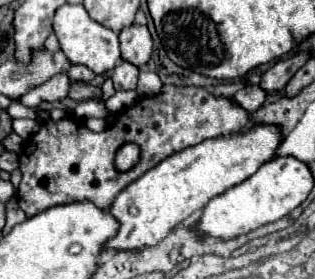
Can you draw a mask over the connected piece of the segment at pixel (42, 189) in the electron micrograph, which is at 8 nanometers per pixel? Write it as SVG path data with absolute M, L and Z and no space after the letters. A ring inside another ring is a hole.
M163 86L161 98L141 98L139 112L125 110L123 116L105 128L103 132L93 132L85 122L65 116L61 120L45 120L35 136L29 138L23 152L19 154L23 180L17 192L19 208L27 218L71 202L93 202L97 208L109 208L113 198L141 174L157 166L167 156L195 146L203 140L237 134L249 122L249 112L231 104L229 98L215 98L205 88L187 86ZM133 142L141 148L141 160L127 172L115 168L115 154L125 144Z

